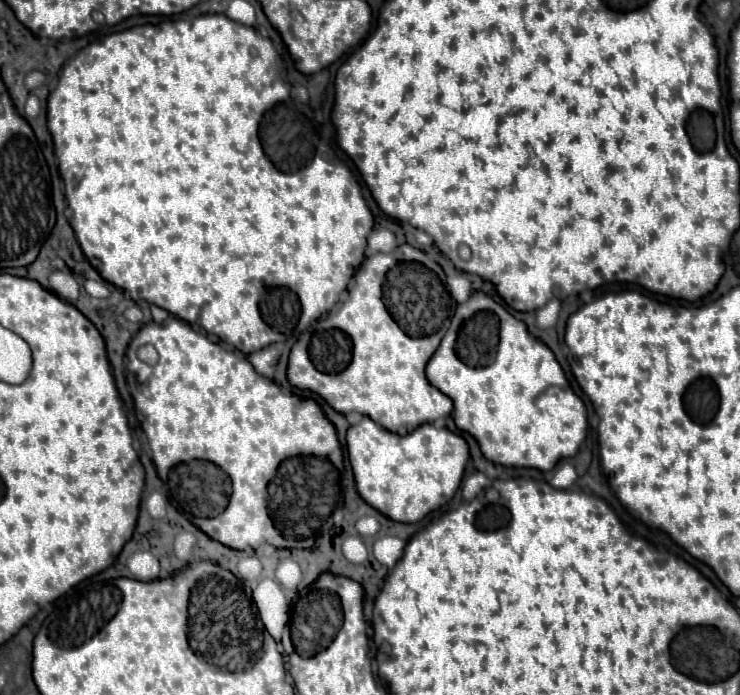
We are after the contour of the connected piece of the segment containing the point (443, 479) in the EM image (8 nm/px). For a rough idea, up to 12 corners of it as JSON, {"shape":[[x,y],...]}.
{"shape":[[365,416],[345,440],[359,496],[395,522],[449,502],[463,436],[397,436]]}

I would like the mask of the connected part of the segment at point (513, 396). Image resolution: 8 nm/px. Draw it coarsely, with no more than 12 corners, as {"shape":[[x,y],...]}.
{"shape":[[483,292],[425,376],[491,462],[553,470],[585,404]]}

